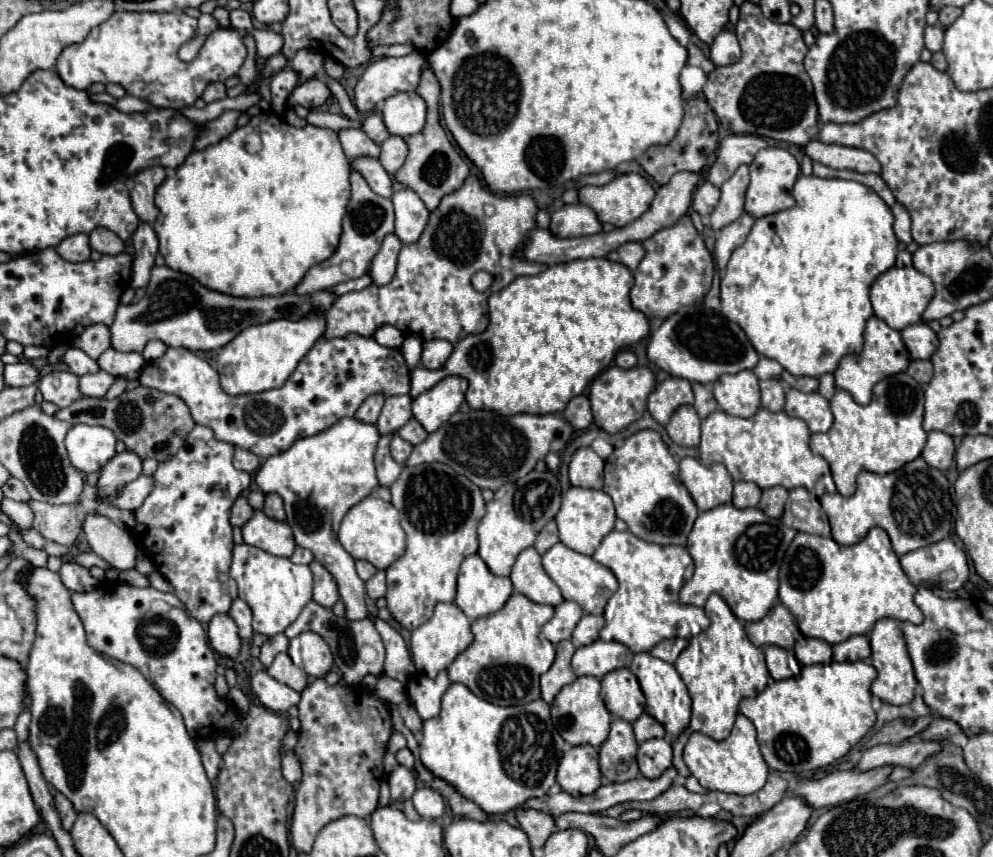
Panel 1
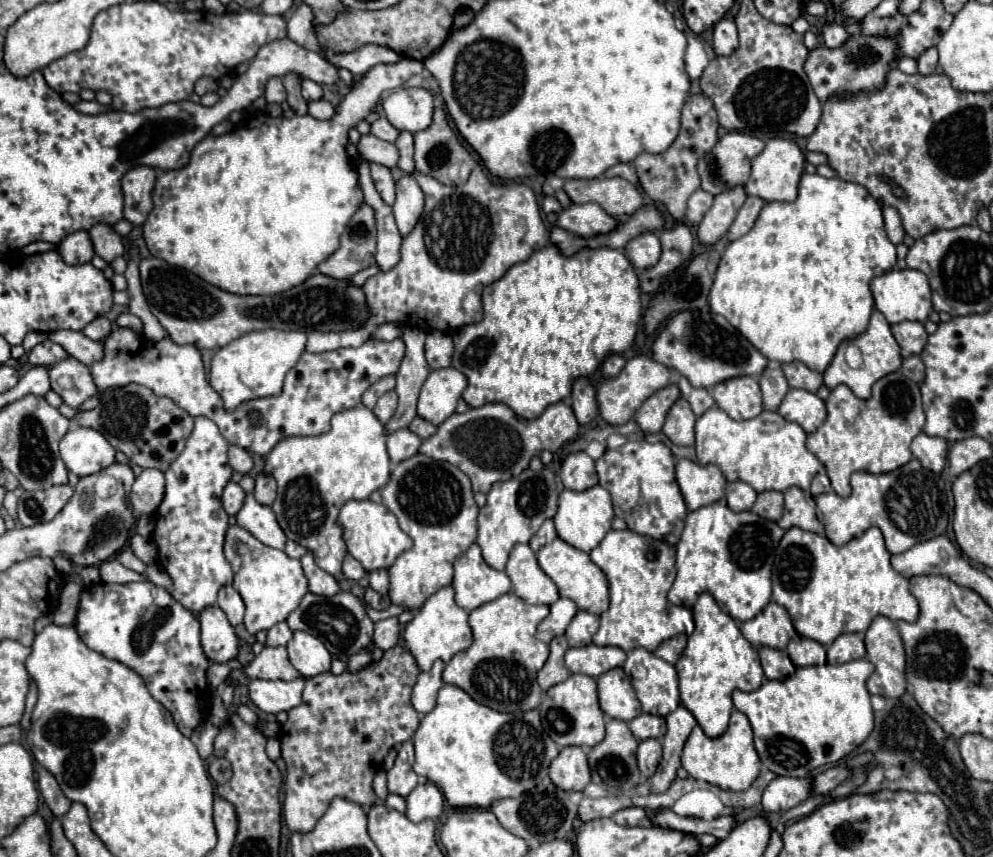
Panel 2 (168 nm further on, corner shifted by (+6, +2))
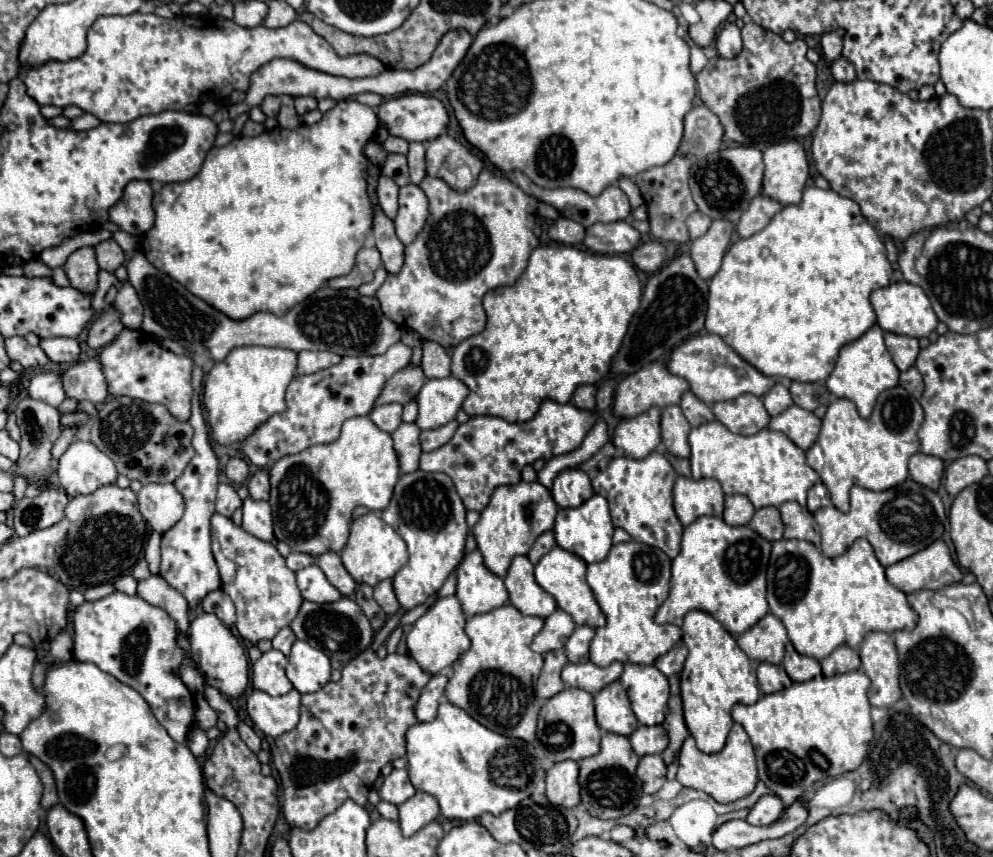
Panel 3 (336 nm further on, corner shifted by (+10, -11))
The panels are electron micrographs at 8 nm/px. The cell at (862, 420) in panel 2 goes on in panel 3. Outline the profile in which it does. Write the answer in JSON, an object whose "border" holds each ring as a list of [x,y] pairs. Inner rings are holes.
{"border":[[[901,386],[879,394],[869,418],[861,418],[851,400],[837,398],[829,404],[817,444],[825,454],[821,480],[827,486],[833,504],[841,512],[849,510],[849,490],[853,484],[869,490],[887,490],[907,478],[907,462],[919,450],[917,430],[921,422],[921,404]]]}

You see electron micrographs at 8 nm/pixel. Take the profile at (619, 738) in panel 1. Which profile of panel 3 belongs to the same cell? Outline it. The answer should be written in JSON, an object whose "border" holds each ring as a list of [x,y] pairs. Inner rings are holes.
{"border":[[[605,732],[601,738],[601,752],[579,762],[579,784],[581,784],[581,800],[589,804],[589,812],[597,818],[617,818],[629,814],[643,794],[641,784],[635,776],[635,768],[639,764],[639,756],[633,752],[629,738]]]}

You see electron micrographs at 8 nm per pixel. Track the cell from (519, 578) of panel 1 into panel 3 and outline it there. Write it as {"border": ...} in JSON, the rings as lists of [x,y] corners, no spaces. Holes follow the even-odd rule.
{"border":[[[515,556],[509,572],[505,576],[505,586],[509,592],[509,602],[525,616],[551,616],[557,606],[553,596],[549,596],[533,578],[533,564],[527,556]]]}

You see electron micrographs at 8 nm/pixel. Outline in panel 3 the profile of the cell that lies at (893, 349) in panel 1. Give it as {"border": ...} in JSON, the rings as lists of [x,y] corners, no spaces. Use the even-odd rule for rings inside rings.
{"border":[[[873,324],[861,338],[857,338],[851,344],[845,344],[841,348],[837,364],[835,364],[831,376],[827,378],[825,384],[827,384],[827,390],[833,396],[847,398],[847,400],[855,402],[859,414],[863,418],[869,418],[871,412],[873,412],[873,404],[875,404],[877,396],[883,390],[889,390],[889,388],[897,386],[897,382],[899,382],[899,370],[893,364],[893,360],[889,356],[889,350],[883,342],[883,330],[877,324]]]}

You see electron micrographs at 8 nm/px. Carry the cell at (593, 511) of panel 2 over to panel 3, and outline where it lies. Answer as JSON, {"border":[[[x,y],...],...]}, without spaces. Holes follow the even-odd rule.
{"border":[[[593,494],[587,502],[583,502],[577,508],[561,508],[555,518],[553,534],[555,534],[557,544],[563,550],[579,556],[587,564],[603,560],[611,548],[611,536],[613,536],[613,524],[611,524],[607,500],[599,494]]]}

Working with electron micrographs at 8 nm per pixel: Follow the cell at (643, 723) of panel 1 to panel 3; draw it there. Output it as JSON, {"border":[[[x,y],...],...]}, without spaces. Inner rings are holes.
{"border":[[[639,726],[631,736],[631,746],[637,752],[637,756],[647,754],[659,754],[667,748],[667,732],[663,726]]]}

